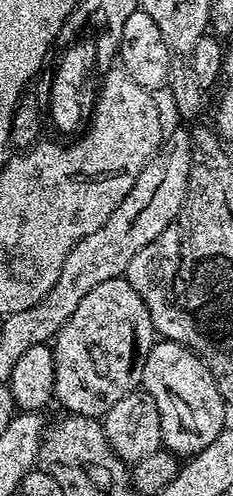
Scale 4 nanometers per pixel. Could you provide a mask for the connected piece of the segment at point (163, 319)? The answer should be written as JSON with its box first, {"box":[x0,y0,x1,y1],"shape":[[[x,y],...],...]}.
{"box":[125,224,193,344],"shape":[[[173,224],[169,228],[165,228],[165,232],[161,232],[161,236],[157,236],[157,240],[145,244],[145,248],[141,248],[141,252],[137,252],[137,256],[133,256],[133,260],[129,260],[129,268],[125,277],[127,283],[137,292],[137,296],[141,296],[145,308],[149,308],[149,316],[153,320],[156,335],[168,342],[187,344],[193,338],[193,318],[177,301],[180,256],[179,227]]]}

